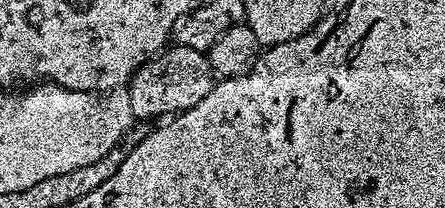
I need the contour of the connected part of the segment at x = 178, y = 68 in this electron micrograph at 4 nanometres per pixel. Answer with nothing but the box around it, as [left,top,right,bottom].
[128,43,216,121]

